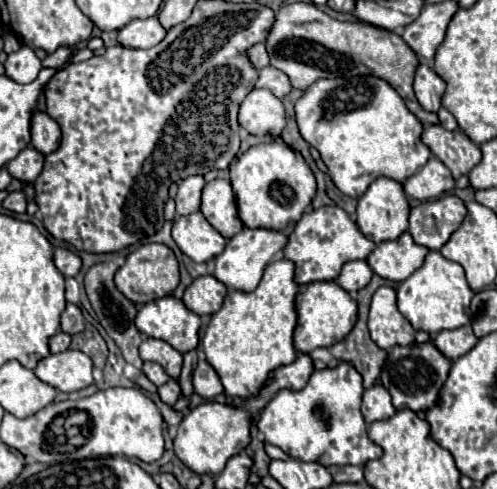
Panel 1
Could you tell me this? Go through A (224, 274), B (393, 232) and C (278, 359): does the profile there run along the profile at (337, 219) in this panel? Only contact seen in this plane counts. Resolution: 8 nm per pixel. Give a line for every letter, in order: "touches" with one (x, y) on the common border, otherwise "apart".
A: touches (284, 244)
B: touches (363, 233)
C: touches (294, 269)

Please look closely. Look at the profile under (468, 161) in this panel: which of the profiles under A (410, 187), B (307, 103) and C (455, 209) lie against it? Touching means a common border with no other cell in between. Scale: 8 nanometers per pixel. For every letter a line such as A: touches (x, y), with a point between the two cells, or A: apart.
A: touches (444, 165)
B: touches (424, 143)
C: apart

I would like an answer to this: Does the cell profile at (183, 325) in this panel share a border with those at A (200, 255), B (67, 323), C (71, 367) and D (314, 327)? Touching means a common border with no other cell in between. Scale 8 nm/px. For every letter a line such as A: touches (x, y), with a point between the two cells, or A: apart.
A: apart
B: apart
C: apart
D: apart

